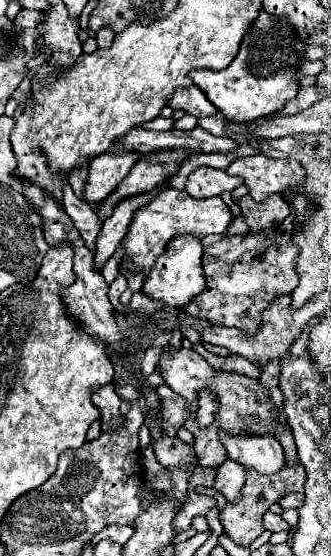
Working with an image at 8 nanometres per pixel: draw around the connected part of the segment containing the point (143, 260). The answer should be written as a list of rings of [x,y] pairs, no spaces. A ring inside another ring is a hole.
[[[166,188],[164,192],[158,192],[158,196],[150,200],[150,204],[134,212],[134,220],[130,222],[130,228],[122,238],[122,246],[126,254],[122,256],[118,272],[128,280],[128,288],[132,292],[140,292],[142,280],[146,280],[146,276],[150,274],[150,268],[156,264],[156,258],[164,252],[170,238],[186,232],[200,238],[208,234],[222,234],[228,228],[230,220],[232,220],[232,212],[220,196],[194,200],[186,190]]]

